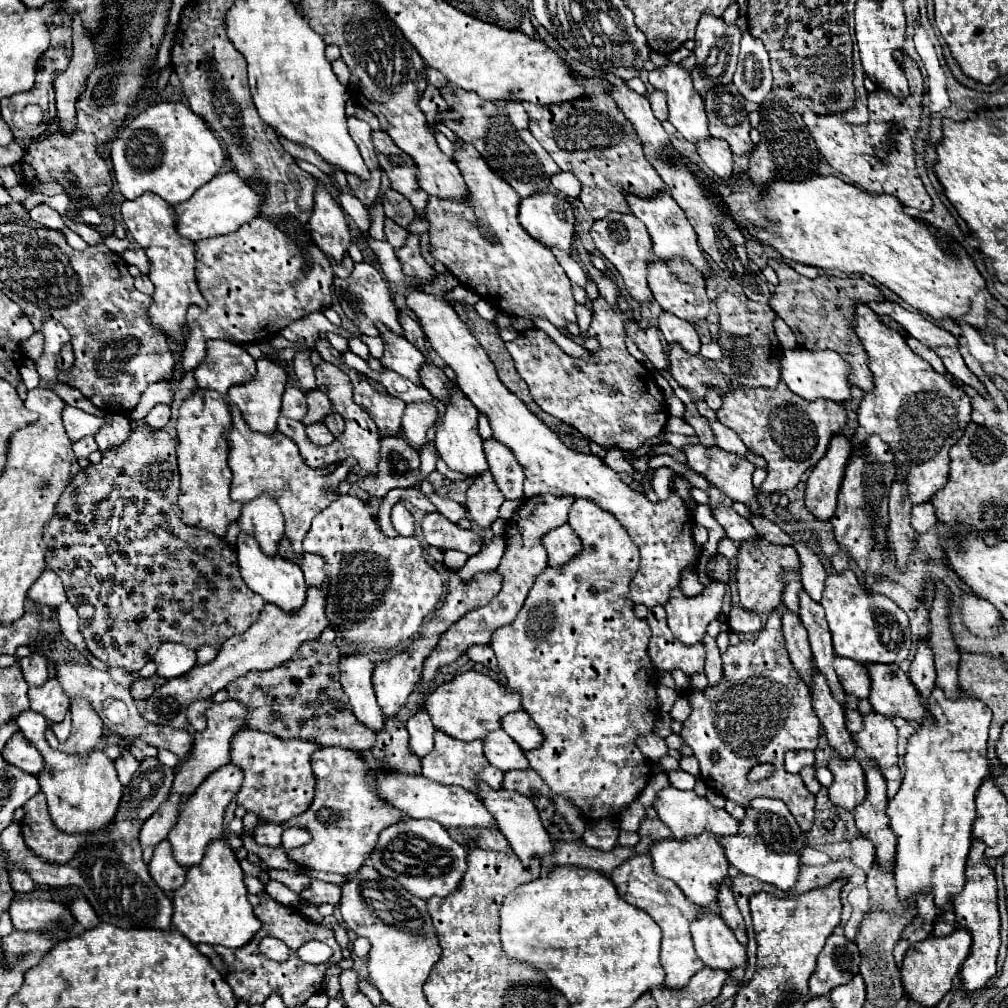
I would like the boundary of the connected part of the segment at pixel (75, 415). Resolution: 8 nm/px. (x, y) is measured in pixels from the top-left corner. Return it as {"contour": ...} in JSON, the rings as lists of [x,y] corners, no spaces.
{"contour":[[[70,405],[64,407],[62,419],[64,419],[64,429],[66,429],[72,443],[84,439],[86,435],[96,435],[100,425],[104,425],[104,419],[94,417],[90,413],[80,411],[76,407],[70,407]]]}

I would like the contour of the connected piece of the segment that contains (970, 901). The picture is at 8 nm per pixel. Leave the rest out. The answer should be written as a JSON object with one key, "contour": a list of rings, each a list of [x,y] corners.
{"contour":[[[976,841],[970,847],[968,853],[968,863],[966,863],[966,885],[952,899],[954,915],[958,919],[958,927],[966,927],[972,933],[972,947],[970,955],[966,957],[962,965],[962,983],[966,993],[974,993],[982,989],[982,985],[988,985],[996,977],[996,955],[1000,949],[1000,915],[998,915],[998,905],[996,905],[996,877],[992,867],[988,865],[984,857],[984,843]]]}

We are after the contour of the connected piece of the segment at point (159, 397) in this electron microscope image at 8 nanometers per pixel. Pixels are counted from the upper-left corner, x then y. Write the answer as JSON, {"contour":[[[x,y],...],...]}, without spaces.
{"contour":[[[168,375],[166,379],[162,379],[160,383],[148,387],[148,391],[144,391],[140,403],[138,403],[136,409],[130,413],[130,417],[132,417],[134,421],[142,421],[142,419],[148,415],[148,411],[150,411],[154,405],[158,405],[158,403],[166,403],[166,405],[172,403],[172,399],[174,399],[172,387],[170,387],[172,377],[174,377],[174,375]]]}

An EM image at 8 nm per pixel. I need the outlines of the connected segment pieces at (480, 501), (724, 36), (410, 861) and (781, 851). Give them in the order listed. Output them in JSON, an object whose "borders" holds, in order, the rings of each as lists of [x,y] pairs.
{"borders":[[[[490,471],[480,473],[466,493],[466,509],[472,521],[482,529],[488,529],[496,521],[502,503],[504,495],[496,487]]],[[[704,13],[698,21],[696,27],[696,47],[694,47],[694,55],[696,55],[696,69],[692,71],[692,81],[694,81],[694,89],[702,95],[706,91],[710,91],[712,87],[720,87],[720,85],[728,85],[732,81],[732,75],[736,71],[736,59],[738,59],[738,45],[740,45],[740,37],[742,31],[736,23],[728,25],[724,23],[722,17],[716,15],[708,15]]],[[[402,819],[386,827],[376,841],[372,857],[368,863],[384,877],[400,881],[412,895],[420,899],[430,899],[434,895],[446,897],[456,891],[466,873],[466,849],[456,843],[446,829],[430,819]]],[[[754,799],[746,807],[746,817],[740,821],[740,831],[730,837],[722,837],[720,845],[726,859],[746,875],[760,881],[772,883],[782,891],[790,891],[798,879],[800,849],[806,845],[804,833],[800,831],[796,819],[790,815],[788,807],[778,799]]]]}

